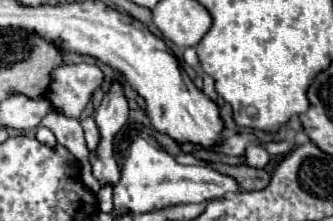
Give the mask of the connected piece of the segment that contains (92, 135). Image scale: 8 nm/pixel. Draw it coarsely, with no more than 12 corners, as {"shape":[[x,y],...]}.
{"shape":[[92,117],[82,121],[88,151],[96,153],[100,133]]}

